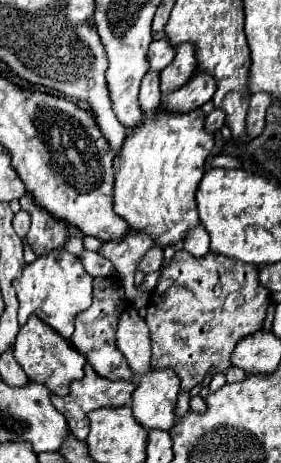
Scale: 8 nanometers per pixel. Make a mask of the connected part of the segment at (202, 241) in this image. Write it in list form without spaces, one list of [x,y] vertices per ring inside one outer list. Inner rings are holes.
[[[198,223],[194,229],[188,231],[188,235],[184,237],[182,245],[180,245],[184,251],[192,253],[194,257],[202,257],[208,253],[210,249],[210,243],[208,243],[208,233],[204,231],[202,223]]]

